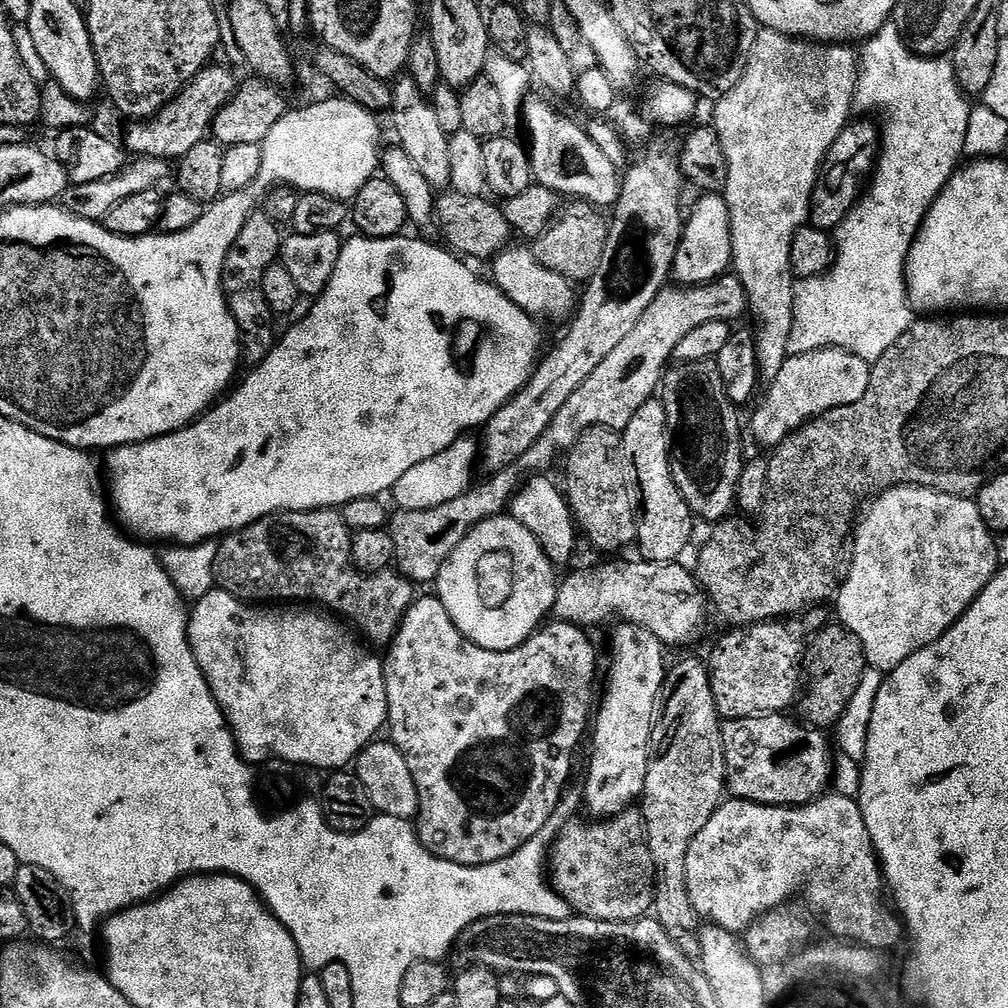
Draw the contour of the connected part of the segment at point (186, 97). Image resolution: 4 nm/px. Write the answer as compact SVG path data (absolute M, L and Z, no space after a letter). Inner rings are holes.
M215 64L203 68L169 104L165 104L161 112L156 112L149 119L129 123L126 148L133 157L149 156L178 162L190 154L198 142L209 139L218 110L232 101L238 87L238 79L230 69L224 64Z

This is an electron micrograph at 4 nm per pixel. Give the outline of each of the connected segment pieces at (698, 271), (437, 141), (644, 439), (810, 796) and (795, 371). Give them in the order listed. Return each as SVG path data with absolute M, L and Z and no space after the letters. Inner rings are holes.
M704 192L696 200L692 213L687 213L684 231L676 257L672 263L671 279L677 285L693 288L709 284L732 268L732 235L730 234L730 210L723 195L718 192Z
M401 75L392 84L391 116L392 124L396 127L396 136L400 139L400 148L408 155L409 162L416 167L417 174L430 187L447 189L452 183L450 136L442 130L431 99L418 86L412 75Z
M653 398L645 402L645 404L640 407L638 410L638 414L634 414L634 418L630 418L630 422L627 426L622 430L622 448L626 453L628 451L627 459L632 463L632 465L636 468L636 481L640 491L640 509L637 511L637 520L636 520L636 528L637 534L636 539L638 541L638 547L640 546L643 559L646 560L670 560L673 562L679 561L681 559L680 555L683 554L684 551L688 548L688 543L692 540L692 524L694 525L694 517L690 509L686 506L686 502L682 498L682 494L680 493L680 488L674 482L674 478L672 477L672 473L674 471L674 452L670 447L670 418L666 414L666 410L664 409L663 399Z
M788 718L777 719L776 732L772 728L755 728L752 722L723 729L726 788L735 799L797 808L829 791L834 780L834 751L824 737L827 735L784 719Z
M819 348L816 352L789 355L778 378L767 385L768 394L752 416L752 436L767 450L775 450L787 436L823 412L858 402L870 386L872 364L844 348Z

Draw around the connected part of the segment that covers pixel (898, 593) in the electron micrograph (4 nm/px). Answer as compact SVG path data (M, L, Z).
M905 484L903 488L892 488L890 491L875 497L867 505L867 508L868 513L865 516L863 513L859 517L858 523L854 528L854 535L850 540L851 548L853 544L852 569L849 570L848 577L845 580L843 577L842 583L839 585L838 595L835 597L835 600L837 599L836 612L840 615L841 622L848 627L847 631L858 638L863 659L871 667L877 668L882 673L887 674L894 671L898 666L902 666L902 662L906 662L906 658L918 654L918 650L922 650L926 646L935 644L938 638L942 638L942 634L949 632L964 617L964 611L980 597L986 585L996 577L1002 561L1000 561L1000 552L996 549L997 537L994 535L992 529L986 526L980 509L976 507L971 499L951 496L933 488L922 488L915 484Z

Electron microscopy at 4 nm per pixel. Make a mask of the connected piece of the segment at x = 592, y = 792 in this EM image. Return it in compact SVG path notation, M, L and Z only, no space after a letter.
M628 622L617 623L614 627L612 665L608 668L604 701L601 704L599 701L590 732L592 761L584 780L584 804L596 818L616 816L631 809L635 805L632 803L643 797L648 760L652 757L652 730L666 675L666 646L658 637L638 634L636 626Z

